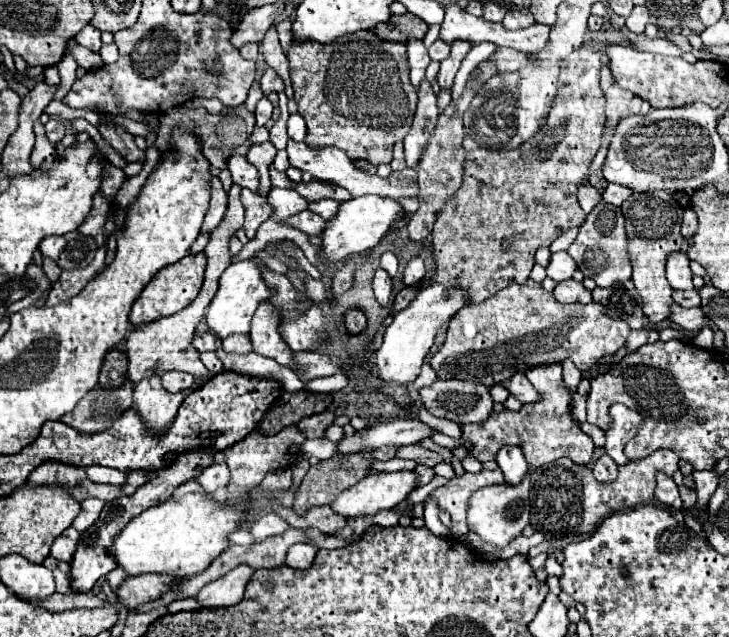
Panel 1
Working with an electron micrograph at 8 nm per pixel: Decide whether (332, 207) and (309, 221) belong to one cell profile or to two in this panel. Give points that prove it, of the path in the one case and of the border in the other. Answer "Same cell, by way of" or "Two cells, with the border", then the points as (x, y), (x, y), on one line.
Two cells, with the border (308, 209), (314, 212), (314, 214), (318, 214), (319, 217), (322, 217), (324, 220), (327, 221)

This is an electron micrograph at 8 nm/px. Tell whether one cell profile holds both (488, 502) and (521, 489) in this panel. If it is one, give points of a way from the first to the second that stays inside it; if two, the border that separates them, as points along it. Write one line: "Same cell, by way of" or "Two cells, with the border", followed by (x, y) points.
Same cell, by way of (504, 500)

